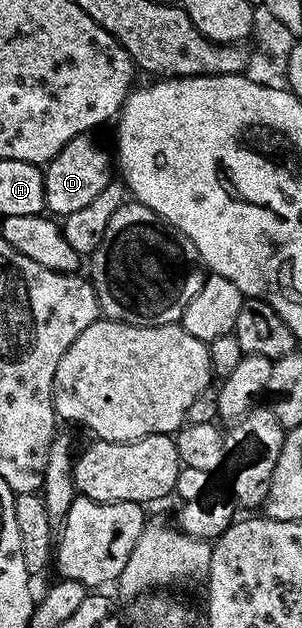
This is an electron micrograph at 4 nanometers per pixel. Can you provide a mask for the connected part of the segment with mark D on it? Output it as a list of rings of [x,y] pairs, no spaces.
[[[86,133],[80,135],[79,137],[71,137],[71,141],[67,141],[67,145],[63,145],[63,149],[59,149],[59,153],[53,159],[49,160],[48,163],[44,164],[43,170],[45,173],[45,211],[48,212],[50,216],[53,217],[64,217],[75,213],[78,209],[83,209],[88,205],[94,197],[99,197],[99,193],[109,182],[111,182],[111,175],[109,175],[109,167],[111,171],[111,151],[104,147],[99,140],[96,139],[96,134]]]

